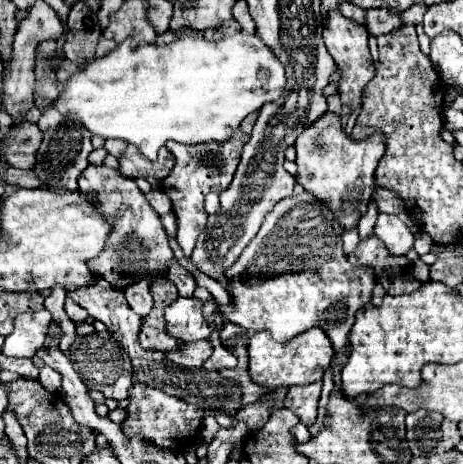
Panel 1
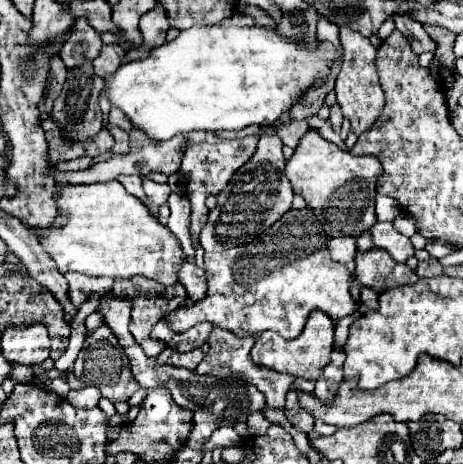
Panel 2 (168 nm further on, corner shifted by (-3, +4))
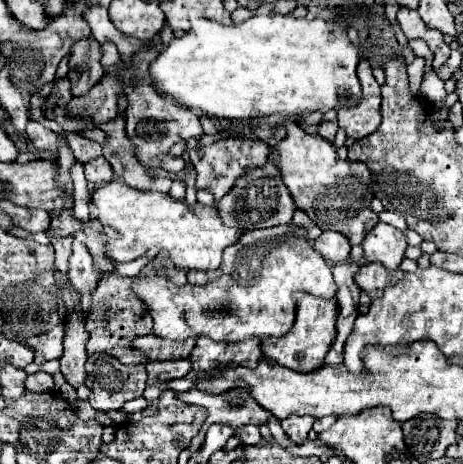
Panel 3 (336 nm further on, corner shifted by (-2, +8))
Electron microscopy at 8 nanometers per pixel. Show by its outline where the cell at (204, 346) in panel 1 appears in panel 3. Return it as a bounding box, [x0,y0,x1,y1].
[147,360,191,386]

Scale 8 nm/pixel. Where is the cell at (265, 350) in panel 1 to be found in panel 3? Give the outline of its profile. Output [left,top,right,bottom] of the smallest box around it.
[261,294,339,372]

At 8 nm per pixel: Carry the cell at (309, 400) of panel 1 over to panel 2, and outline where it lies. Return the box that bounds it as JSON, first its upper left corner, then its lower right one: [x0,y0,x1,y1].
[286,390,314,432]

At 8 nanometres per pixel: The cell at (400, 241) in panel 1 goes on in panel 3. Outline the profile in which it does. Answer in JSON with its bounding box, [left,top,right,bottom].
[363,222,407,270]

